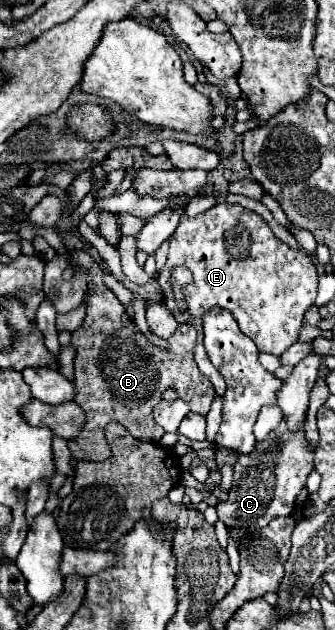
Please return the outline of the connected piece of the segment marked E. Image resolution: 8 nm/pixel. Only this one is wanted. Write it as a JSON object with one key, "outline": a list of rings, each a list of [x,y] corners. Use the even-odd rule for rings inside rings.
{"outline":[[[229,202],[215,204],[195,218],[189,218],[187,214],[181,218],[175,234],[171,236],[167,262],[159,270],[157,280],[163,288],[163,306],[179,324],[193,324],[197,328],[193,358],[219,396],[225,394],[225,380],[211,360],[207,360],[207,352],[203,348],[203,314],[215,306],[229,310],[241,332],[257,344],[259,352],[279,356],[297,342],[303,314],[317,296],[317,270],[309,254],[275,238],[265,220],[255,212]],[[179,264],[193,272],[193,282],[183,288],[189,314],[181,314],[177,310],[169,282],[171,268]]]}

